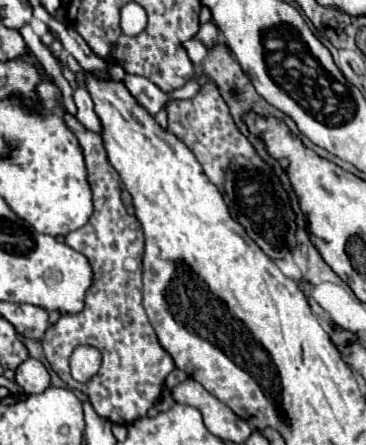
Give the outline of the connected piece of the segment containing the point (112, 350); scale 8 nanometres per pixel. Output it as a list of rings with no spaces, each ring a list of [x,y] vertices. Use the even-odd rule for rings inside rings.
[[[69,113],[65,115],[65,121],[69,125],[69,129],[77,135],[79,145],[83,147],[85,153],[85,165],[87,165],[87,173],[89,173],[89,181],[91,181],[91,189],[93,189],[93,203],[95,203],[95,211],[89,219],[87,225],[83,225],[81,229],[69,233],[65,237],[65,243],[79,251],[81,255],[87,257],[91,269],[93,269],[93,283],[85,293],[85,307],[83,311],[75,313],[75,315],[61,315],[59,321],[55,325],[49,325],[49,329],[45,331],[43,337],[43,351],[47,361],[51,363],[53,371],[73,389],[83,391],[93,409],[105,417],[111,423],[117,425],[131,425],[133,421],[141,419],[147,415],[147,411],[157,403],[161,389],[163,389],[163,381],[165,377],[175,369],[173,357],[161,347],[147,315],[145,309],[141,305],[141,259],[143,259],[143,229],[137,217],[129,215],[125,211],[125,205],[121,203],[121,183],[119,183],[119,175],[113,169],[113,165],[107,159],[107,151],[103,145],[103,139],[97,133],[87,131],[75,117],[71,117]],[[77,345],[93,345],[101,351],[103,355],[103,363],[101,369],[87,381],[87,383],[79,383],[71,377],[69,373],[69,357],[73,353],[73,349]]]

